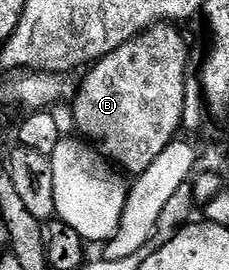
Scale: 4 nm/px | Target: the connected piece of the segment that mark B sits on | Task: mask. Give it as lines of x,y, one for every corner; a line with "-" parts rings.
173,23
153,25
149,29
144,29
135,39
123,43
123,47
111,51
111,55
107,55
101,61
96,62
96,64
88,70
90,73
82,79
81,90
78,91
77,98
73,101
73,121
77,124
78,129
76,129
76,132
80,134
84,140
96,146
104,157
108,157
118,170
124,171
126,174
131,173
131,175
138,175
147,171
147,167
151,166
151,163
162,154
163,149
167,147
168,144
178,140
180,133
177,132
182,132
185,119
185,86
187,84
185,71
187,69
187,45
185,43
184,35
177,29
180,28

